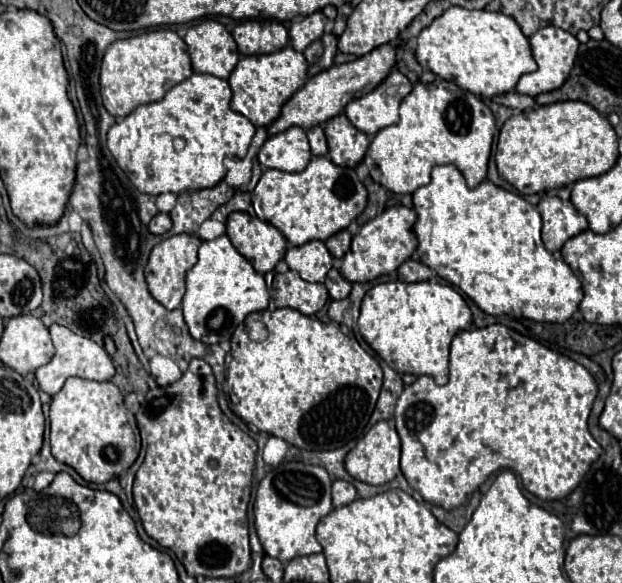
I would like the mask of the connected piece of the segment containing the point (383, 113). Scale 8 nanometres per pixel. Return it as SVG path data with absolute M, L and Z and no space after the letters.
M392 70L386 80L380 82L372 92L352 100L344 114L360 132L374 136L384 126L398 122L400 98L404 98L410 90L410 80L398 70Z

